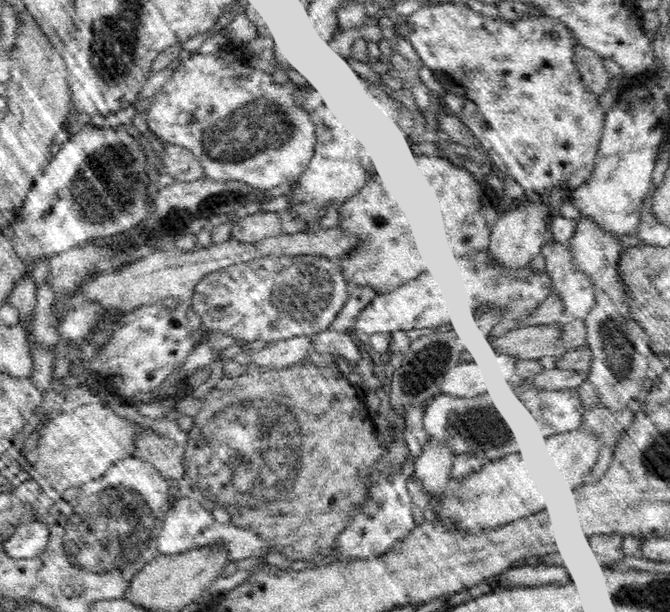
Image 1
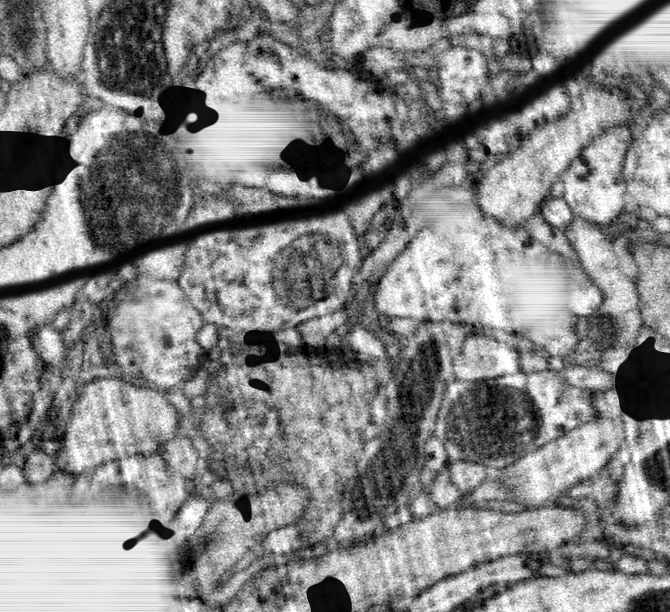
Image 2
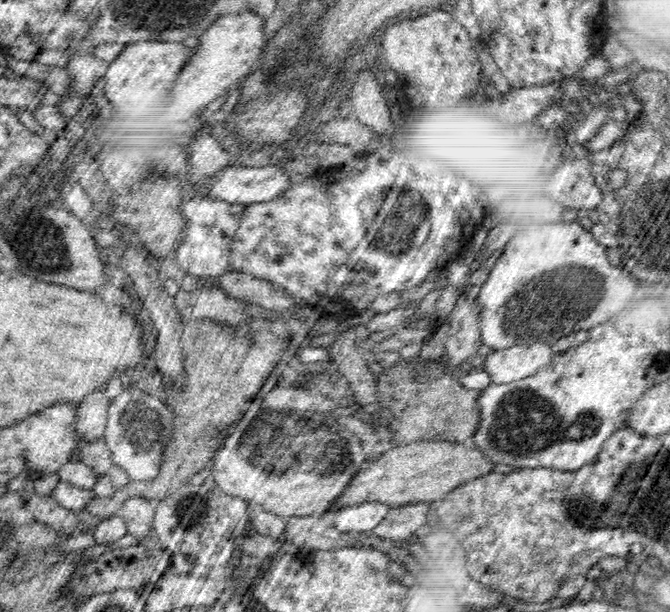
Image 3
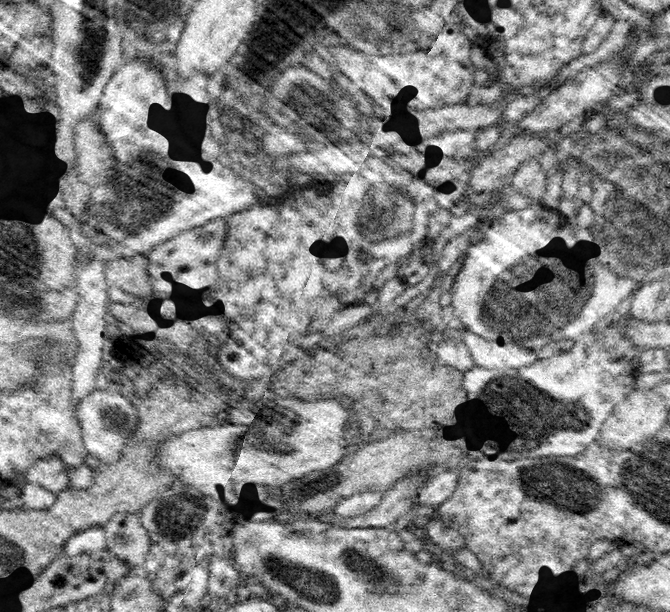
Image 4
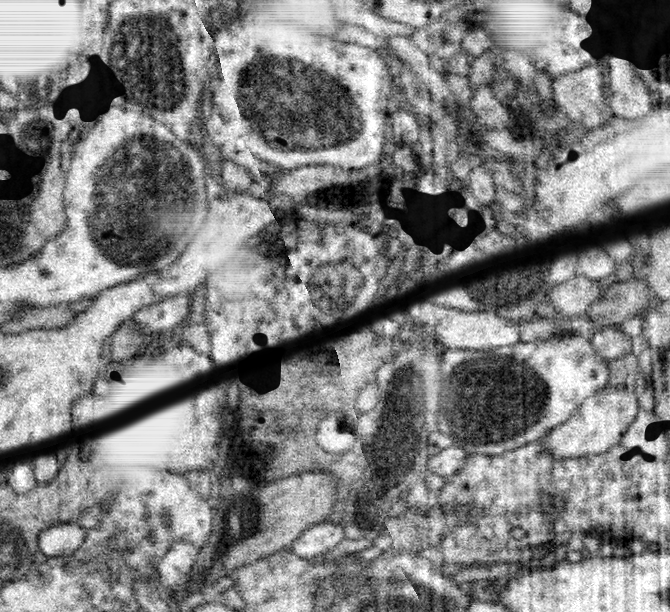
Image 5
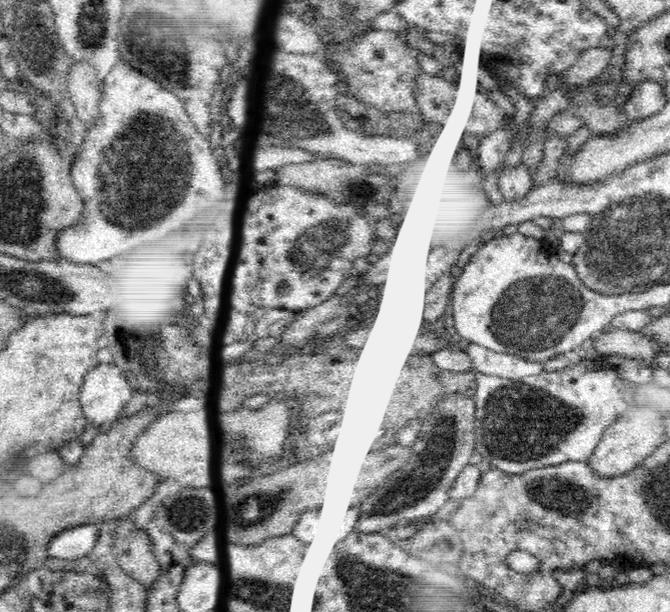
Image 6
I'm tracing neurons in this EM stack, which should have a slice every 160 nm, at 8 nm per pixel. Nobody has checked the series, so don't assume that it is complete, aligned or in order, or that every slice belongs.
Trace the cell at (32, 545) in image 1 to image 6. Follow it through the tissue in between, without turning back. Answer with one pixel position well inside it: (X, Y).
(71, 545)

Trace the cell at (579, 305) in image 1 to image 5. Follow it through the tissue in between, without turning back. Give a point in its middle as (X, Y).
(595, 262)

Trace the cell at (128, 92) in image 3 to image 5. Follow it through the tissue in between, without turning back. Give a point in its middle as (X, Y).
(136, 192)

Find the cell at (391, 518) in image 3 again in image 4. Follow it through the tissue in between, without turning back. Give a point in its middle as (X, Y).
(442, 485)

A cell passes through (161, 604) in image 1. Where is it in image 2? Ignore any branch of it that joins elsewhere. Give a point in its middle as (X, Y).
(232, 527)

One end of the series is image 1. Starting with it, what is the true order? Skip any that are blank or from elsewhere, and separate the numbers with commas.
1, 2, 5, 6, 4, 3

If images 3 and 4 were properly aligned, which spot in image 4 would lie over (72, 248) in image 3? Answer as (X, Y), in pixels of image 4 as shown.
(64, 268)

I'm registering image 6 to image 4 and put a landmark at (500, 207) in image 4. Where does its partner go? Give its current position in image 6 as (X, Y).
(499, 230)

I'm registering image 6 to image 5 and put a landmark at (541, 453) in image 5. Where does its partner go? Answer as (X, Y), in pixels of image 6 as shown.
(558, 476)

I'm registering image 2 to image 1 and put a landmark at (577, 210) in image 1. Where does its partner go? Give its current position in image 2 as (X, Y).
(555, 187)

